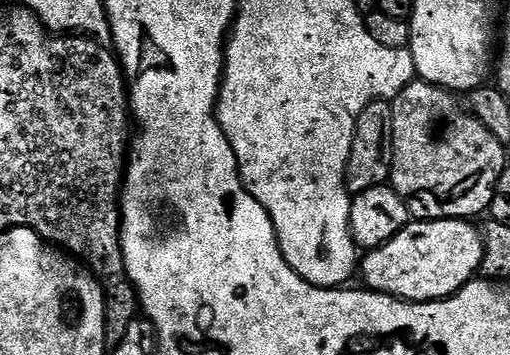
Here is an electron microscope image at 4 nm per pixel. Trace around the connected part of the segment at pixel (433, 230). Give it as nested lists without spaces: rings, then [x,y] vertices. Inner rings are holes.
[[[441,219],[440,221],[408,220],[407,226],[393,239],[381,247],[370,250],[361,261],[362,284],[374,293],[384,293],[397,297],[401,301],[439,301],[442,297],[451,297],[461,287],[465,287],[480,272],[483,264],[483,235],[474,229],[467,219]]]

